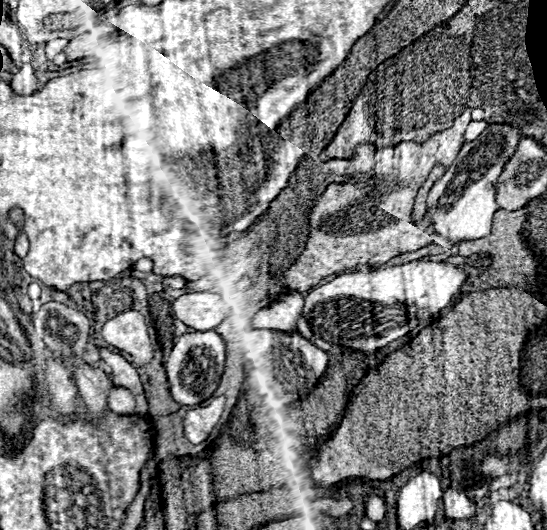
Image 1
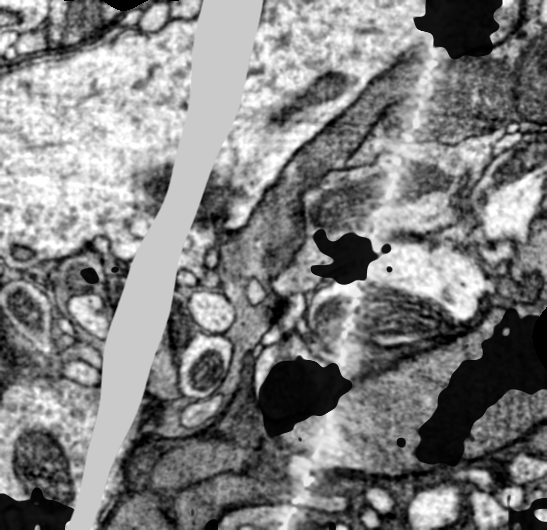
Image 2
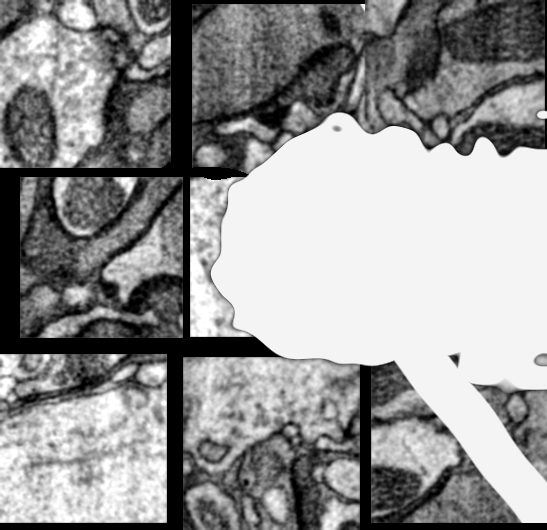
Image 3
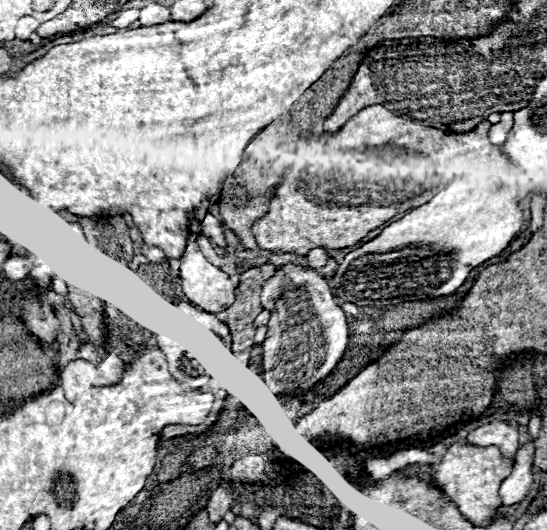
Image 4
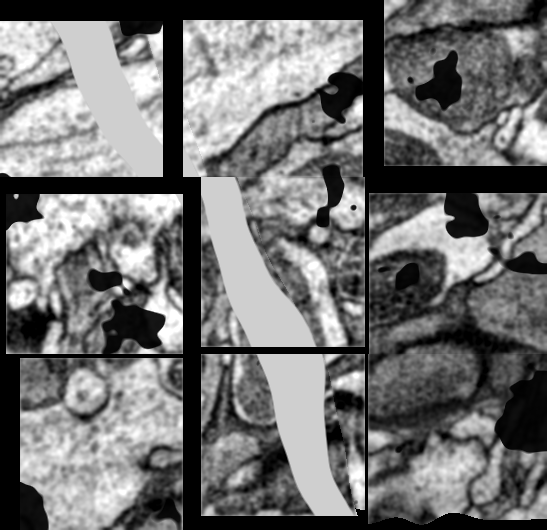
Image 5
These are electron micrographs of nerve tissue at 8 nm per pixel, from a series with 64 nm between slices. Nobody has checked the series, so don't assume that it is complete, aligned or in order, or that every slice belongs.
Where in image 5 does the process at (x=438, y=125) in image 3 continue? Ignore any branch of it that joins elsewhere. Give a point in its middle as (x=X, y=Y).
(x=319, y=234)

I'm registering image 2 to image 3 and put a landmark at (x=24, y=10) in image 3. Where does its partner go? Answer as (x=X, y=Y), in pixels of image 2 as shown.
(x=20, y=364)

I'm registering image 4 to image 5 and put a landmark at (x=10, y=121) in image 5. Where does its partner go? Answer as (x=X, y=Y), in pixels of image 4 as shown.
(x=40, y=69)

